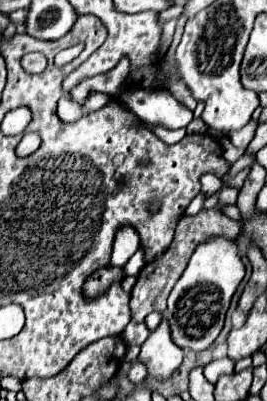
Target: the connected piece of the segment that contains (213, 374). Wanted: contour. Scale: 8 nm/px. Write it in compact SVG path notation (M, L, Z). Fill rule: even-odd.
M228 357L214 360L204 367L204 375L208 381L215 384L222 375L230 375L234 371L234 361Z

